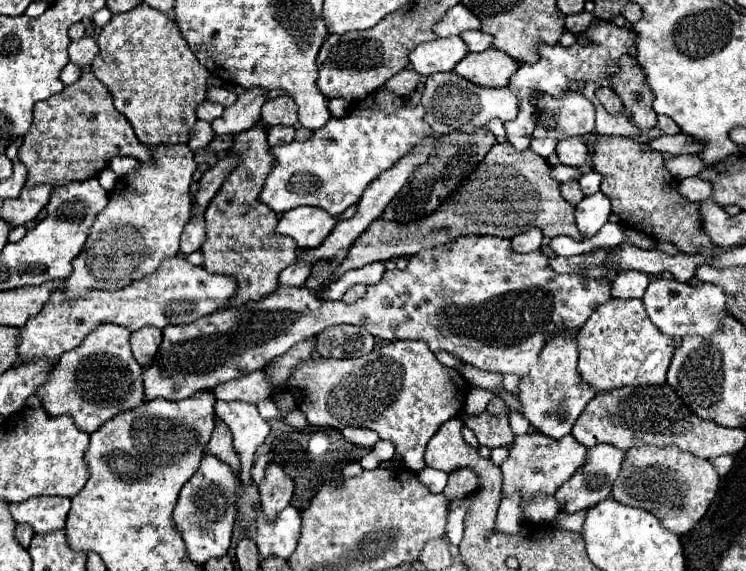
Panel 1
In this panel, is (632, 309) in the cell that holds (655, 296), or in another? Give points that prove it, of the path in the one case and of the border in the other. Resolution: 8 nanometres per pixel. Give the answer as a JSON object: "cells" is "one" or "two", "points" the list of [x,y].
{"cells":"two","points":[[642,298],[652,323],[655,323],[660,331],[673,337],[677,344]]}

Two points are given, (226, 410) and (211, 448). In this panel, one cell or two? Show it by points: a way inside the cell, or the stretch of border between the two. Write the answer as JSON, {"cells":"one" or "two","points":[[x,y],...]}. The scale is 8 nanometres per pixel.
{"cells":"two","points":[[216,419],[222,420],[224,423],[226,423],[226,425],[230,428],[230,431],[232,432],[234,449],[240,454],[242,462],[240,478]]}

